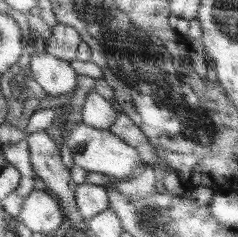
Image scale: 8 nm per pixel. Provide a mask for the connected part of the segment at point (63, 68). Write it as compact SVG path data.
M35 52L31 56L31 75L49 97L66 95L78 85L77 74L70 61L47 52Z

